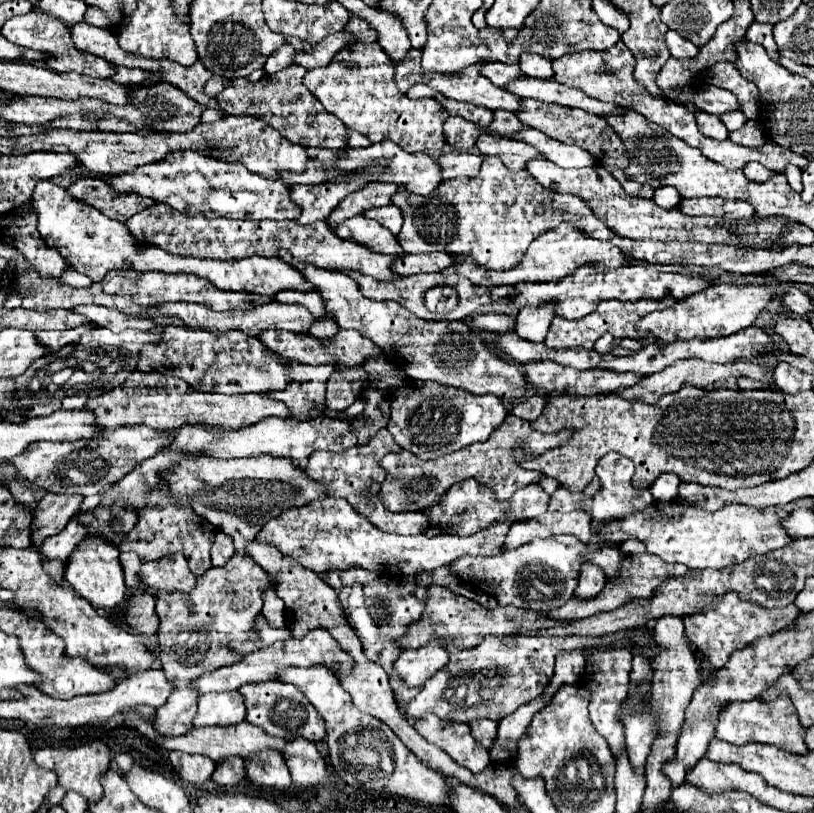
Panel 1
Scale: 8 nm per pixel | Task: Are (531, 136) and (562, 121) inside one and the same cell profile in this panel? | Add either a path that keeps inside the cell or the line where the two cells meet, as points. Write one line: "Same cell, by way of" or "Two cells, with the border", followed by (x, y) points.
Two cells, with the border (529, 127), (547, 134), (550, 138), (554, 138), (554, 140), (564, 142), (564, 144), (576, 145), (587, 150), (596, 159), (596, 162)

